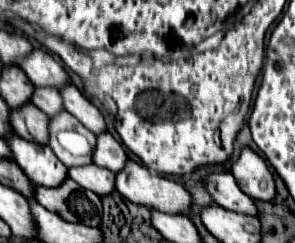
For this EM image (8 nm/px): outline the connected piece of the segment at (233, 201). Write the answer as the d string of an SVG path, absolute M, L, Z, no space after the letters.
M213 173L205 181L213 201L229 211L235 211L239 215L257 215L257 207L251 197L247 197L243 191L239 191L235 179L231 173Z

